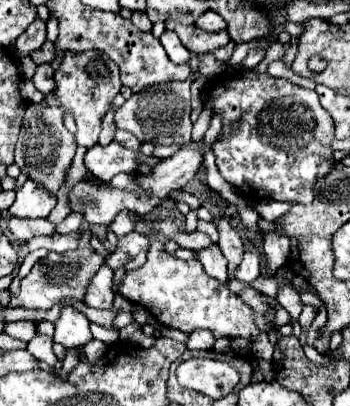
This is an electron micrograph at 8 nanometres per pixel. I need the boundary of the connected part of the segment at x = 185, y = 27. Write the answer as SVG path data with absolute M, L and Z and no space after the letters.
M174 18L166 20L166 30L172 30L178 34L178 38L182 40L182 44L192 52L192 54L200 54L200 52L212 52L214 48L226 46L230 42L230 36L226 30L220 32L200 32L200 28L196 28L194 24L182 24Z

